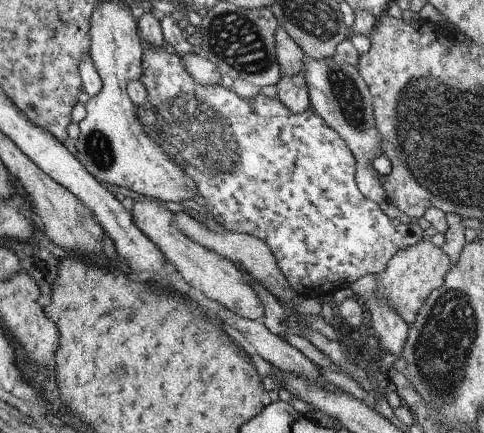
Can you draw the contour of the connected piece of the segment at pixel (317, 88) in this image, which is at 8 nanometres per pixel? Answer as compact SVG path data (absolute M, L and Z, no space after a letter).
M339 54L331 59L315 61L305 58L303 72L308 85L310 107L345 142L356 161L356 186L358 190L375 203L388 200L384 182L373 167L376 158L385 156L382 149L382 135L376 126L372 95L357 67L353 67Z

